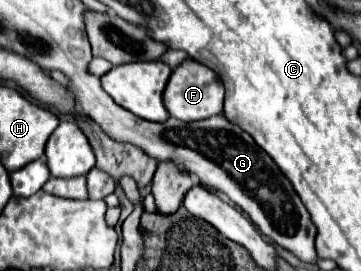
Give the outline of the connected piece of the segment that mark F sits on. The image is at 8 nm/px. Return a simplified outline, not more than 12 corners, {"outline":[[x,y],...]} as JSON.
{"outline":[[186,58],[170,76],[164,106],[194,122],[222,114],[224,84]]}

